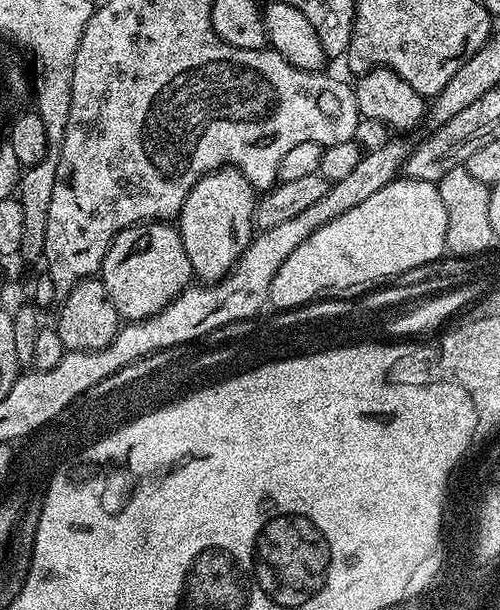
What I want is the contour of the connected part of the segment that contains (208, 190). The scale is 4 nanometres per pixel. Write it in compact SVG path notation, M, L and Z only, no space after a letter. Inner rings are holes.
M222 166L211 174L205 174L192 192L188 192L176 225L184 252L188 252L188 260L194 269L194 278L199 283L220 281L238 263L256 233L255 201L254 185L235 166Z

